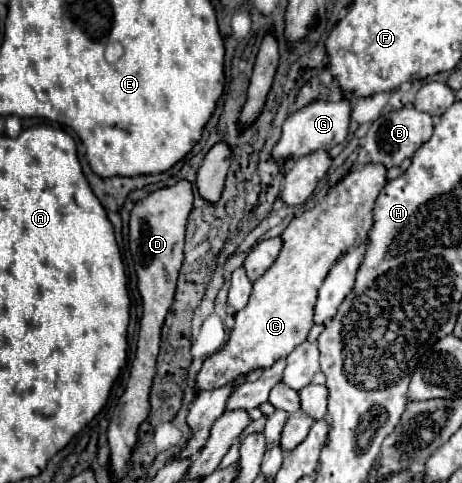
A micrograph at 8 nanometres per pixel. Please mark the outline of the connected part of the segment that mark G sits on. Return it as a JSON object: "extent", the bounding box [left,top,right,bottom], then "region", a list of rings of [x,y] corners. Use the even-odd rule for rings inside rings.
{"extent":[271,98,351,164],"region":[[[343,98],[339,102],[329,102],[329,100],[311,102],[285,120],[281,138],[271,150],[271,158],[275,162],[283,164],[287,160],[297,160],[301,156],[307,156],[317,150],[329,150],[347,138],[349,122],[351,122],[351,104],[347,98]]]}

